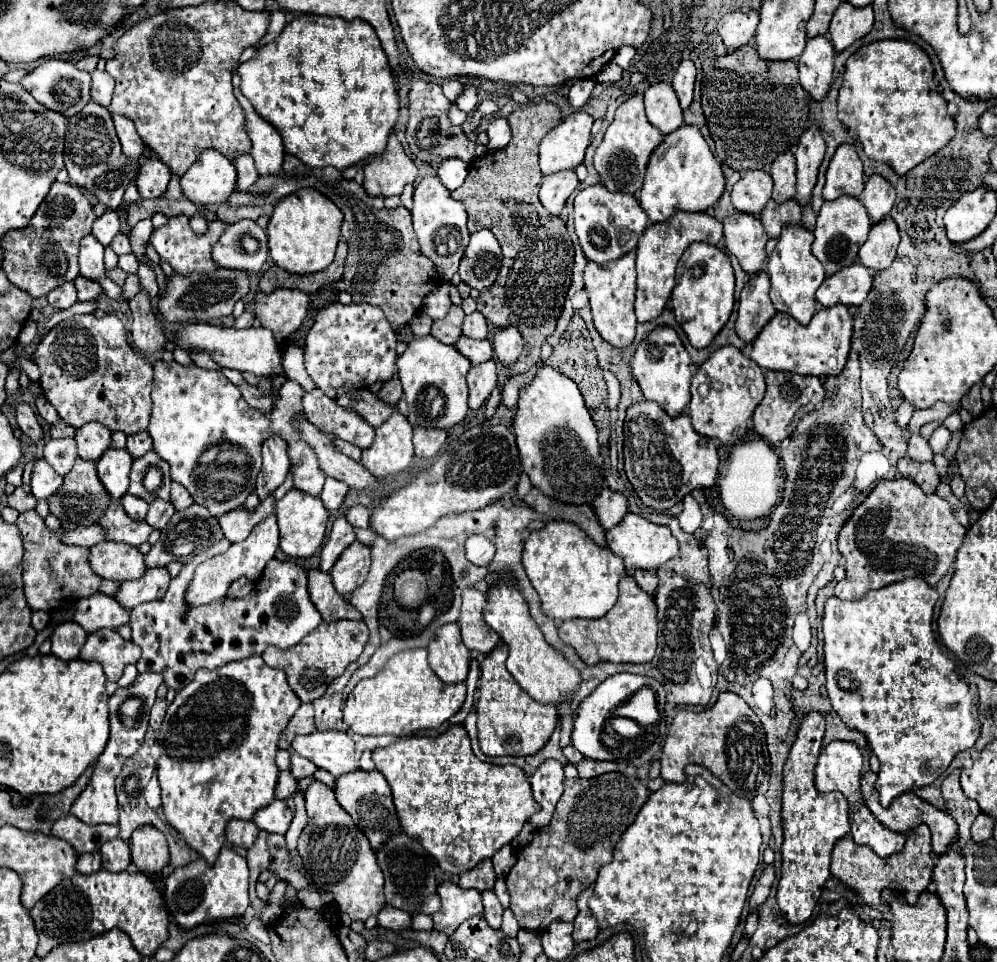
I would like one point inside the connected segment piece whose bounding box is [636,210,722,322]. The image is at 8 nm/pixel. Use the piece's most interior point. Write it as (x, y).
(661, 245)

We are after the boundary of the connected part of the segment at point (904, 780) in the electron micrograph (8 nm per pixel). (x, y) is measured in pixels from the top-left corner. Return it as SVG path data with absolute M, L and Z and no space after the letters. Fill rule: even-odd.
M906 578L868 592L860 600L826 600L824 608L824 670L828 678L828 696L832 708L850 726L860 730L880 760L876 790L880 804L888 806L892 798L932 784L960 750L968 750L980 736L978 692L976 686L956 674L954 660L948 658L934 640L932 614L938 592L924 580Z

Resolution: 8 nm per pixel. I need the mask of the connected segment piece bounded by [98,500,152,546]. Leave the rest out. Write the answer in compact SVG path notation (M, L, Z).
M112 500L112 504L108 506L106 514L98 520L98 524L102 528L106 528L108 532L108 540L116 540L116 542L126 542L130 546L140 546L148 540L152 526L142 520L132 520L124 510L120 500Z

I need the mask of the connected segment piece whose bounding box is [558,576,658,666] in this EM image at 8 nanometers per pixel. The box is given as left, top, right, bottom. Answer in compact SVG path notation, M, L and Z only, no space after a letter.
M624 576L620 580L620 596L616 606L598 620L586 620L586 618L572 618L558 626L560 640L574 648L574 652L580 656L586 664L598 664L598 662L630 662L630 664L642 664L650 662L656 652L656 604L654 598L648 596L632 576Z

